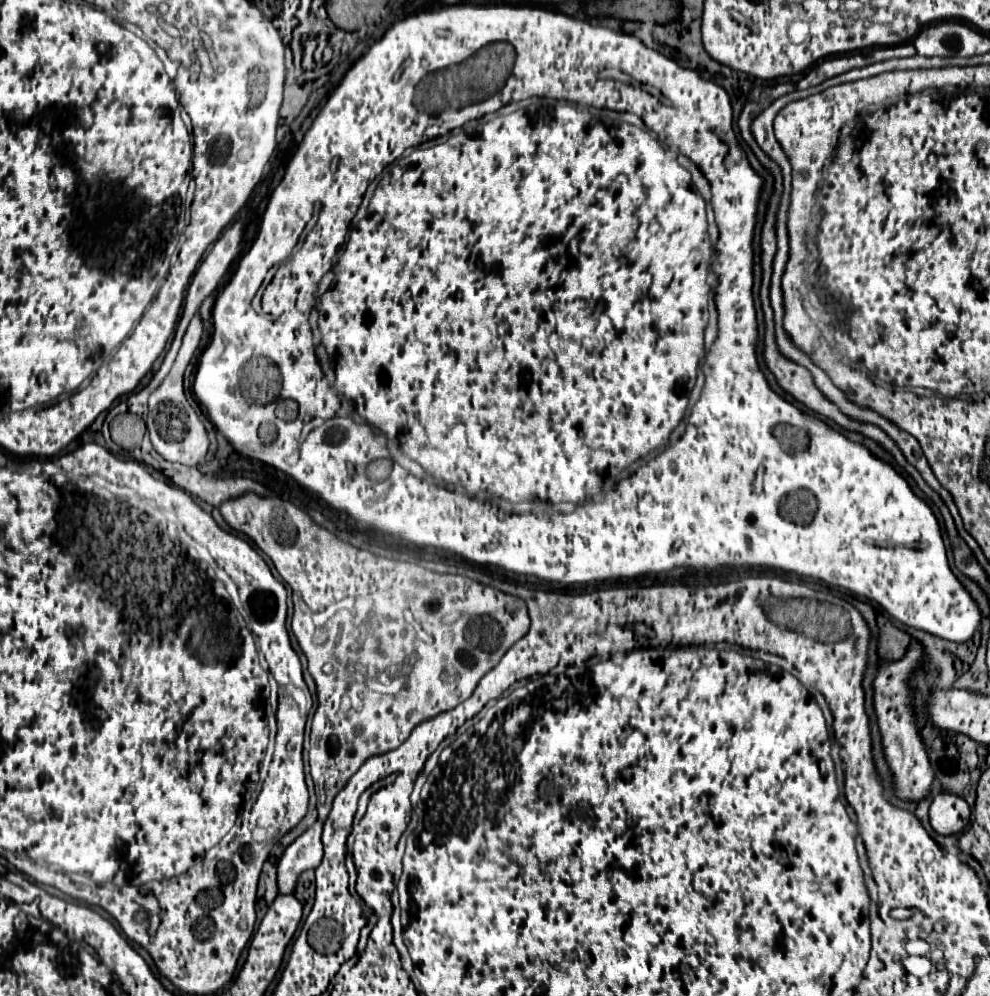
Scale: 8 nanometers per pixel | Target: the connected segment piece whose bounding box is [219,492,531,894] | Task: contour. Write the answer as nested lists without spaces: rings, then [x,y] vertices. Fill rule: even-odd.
[[[245,492],[237,498],[221,502],[219,512],[233,530],[247,534],[257,544],[257,548],[273,560],[283,582],[291,586],[295,604],[291,630],[299,642],[301,652],[307,656],[309,672],[317,684],[319,706],[315,710],[311,727],[309,768],[319,800],[319,818],[283,852],[283,858],[277,866],[279,894],[293,894],[299,874],[321,864],[323,820],[331,810],[335,794],[345,788],[357,768],[361,768],[367,758],[385,754],[405,742],[413,726],[421,724],[421,718],[435,718],[437,714],[451,710],[467,696],[471,696],[479,680],[493,666],[497,666],[501,656],[517,640],[521,640],[529,632],[531,620],[525,608],[525,600],[517,596],[505,594],[465,576],[437,574],[415,564],[397,562],[393,558],[379,558],[367,550],[359,550],[349,542],[339,540],[327,528],[315,524],[301,508],[297,508],[289,500]],[[421,574],[425,576],[425,580],[417,582]],[[343,598],[365,602],[365,618],[369,618],[369,614],[391,618],[396,621],[395,632],[399,636],[407,636],[401,640],[405,644],[405,652],[399,654],[403,658],[401,664],[411,666],[411,670],[405,684],[395,696],[373,696],[373,692],[367,688],[357,690],[359,682],[353,682],[353,676],[349,676],[349,658],[341,660],[339,656],[353,654],[353,646],[341,646],[341,636],[337,638],[337,642],[331,636],[321,646],[313,642],[313,614]],[[325,664],[331,664],[333,672],[327,674],[323,670]],[[345,694],[349,694],[351,698],[349,710],[341,710],[341,698]],[[431,696],[441,696],[433,698],[441,702],[429,702]]]

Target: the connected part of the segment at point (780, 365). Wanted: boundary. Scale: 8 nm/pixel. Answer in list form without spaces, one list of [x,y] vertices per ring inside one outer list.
[[[763,308],[763,316],[765,316],[765,336],[763,336],[765,348],[763,348],[763,360],[765,360],[767,368],[771,370],[771,374],[775,376],[779,388],[781,388],[783,392],[791,394],[797,402],[805,404],[809,410],[813,410],[813,412],[817,412],[817,414],[821,414],[821,416],[831,418],[831,420],[837,422],[841,428],[845,428],[845,430],[849,430],[849,432],[857,432],[857,434],[861,434],[861,436],[867,436],[867,438],[875,440],[879,446],[883,446],[883,448],[891,454],[891,450],[895,450],[897,444],[895,444],[893,440],[889,440],[889,436],[885,436],[883,430],[875,428],[873,424],[861,424],[861,422],[855,422],[855,420],[849,420],[847,416],[843,416],[843,414],[837,410],[837,406],[831,404],[831,402],[815,388],[813,378],[811,378],[811,374],[809,374],[807,368],[803,368],[803,366],[799,366],[799,364],[795,364],[795,362],[791,362],[791,360],[787,360],[787,358],[783,358],[783,356],[779,354],[779,350],[777,350],[777,346],[775,346],[775,336],[773,336],[773,310],[771,310],[771,308]]]

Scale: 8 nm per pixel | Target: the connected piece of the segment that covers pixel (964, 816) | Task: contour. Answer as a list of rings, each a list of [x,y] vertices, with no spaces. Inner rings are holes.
[[[947,792],[938,793],[929,808],[930,824],[937,834],[957,834],[961,832],[971,816],[971,808],[959,796]]]

